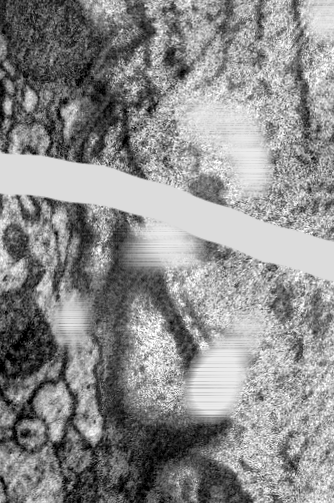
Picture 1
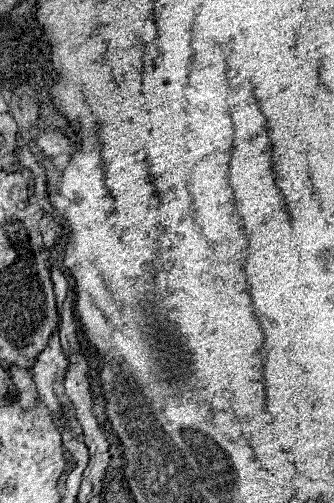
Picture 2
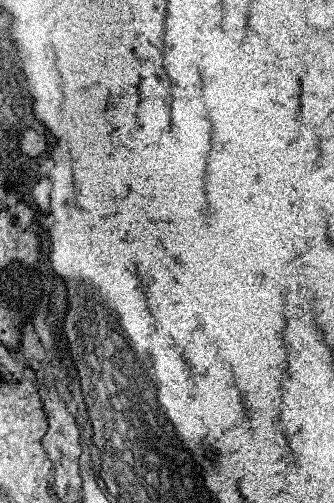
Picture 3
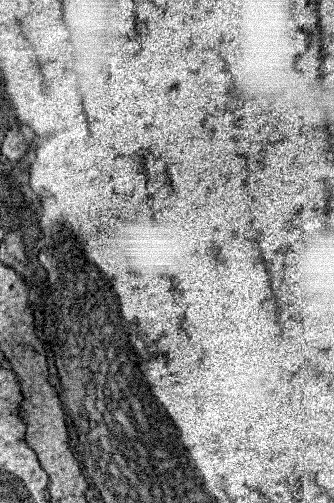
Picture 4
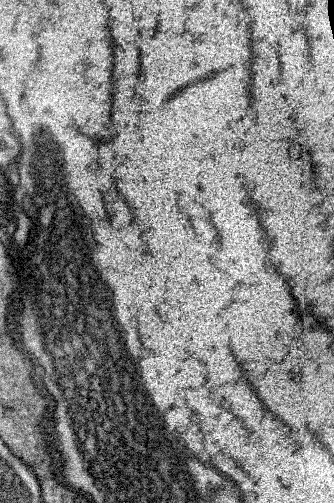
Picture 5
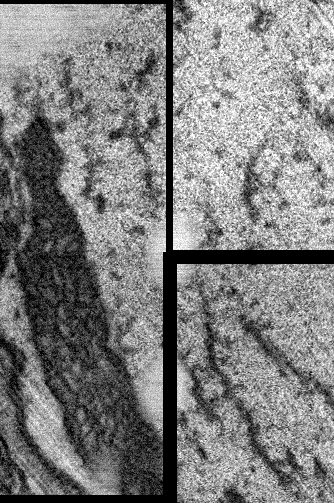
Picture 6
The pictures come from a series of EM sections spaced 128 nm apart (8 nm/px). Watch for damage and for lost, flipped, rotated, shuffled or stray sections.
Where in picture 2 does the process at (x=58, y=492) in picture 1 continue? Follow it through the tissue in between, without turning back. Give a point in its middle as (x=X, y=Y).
(x=22, y=471)

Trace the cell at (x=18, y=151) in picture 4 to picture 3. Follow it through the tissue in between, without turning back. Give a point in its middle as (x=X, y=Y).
(x=32, y=144)

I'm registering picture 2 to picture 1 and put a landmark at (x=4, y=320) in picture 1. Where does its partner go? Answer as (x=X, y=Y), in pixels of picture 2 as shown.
(x=7, y=294)

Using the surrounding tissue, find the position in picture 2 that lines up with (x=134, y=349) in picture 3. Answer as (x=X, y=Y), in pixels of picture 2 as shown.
(x=129, y=345)

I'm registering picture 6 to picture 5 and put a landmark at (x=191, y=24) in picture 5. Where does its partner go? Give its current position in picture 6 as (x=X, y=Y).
(x=196, y=22)

